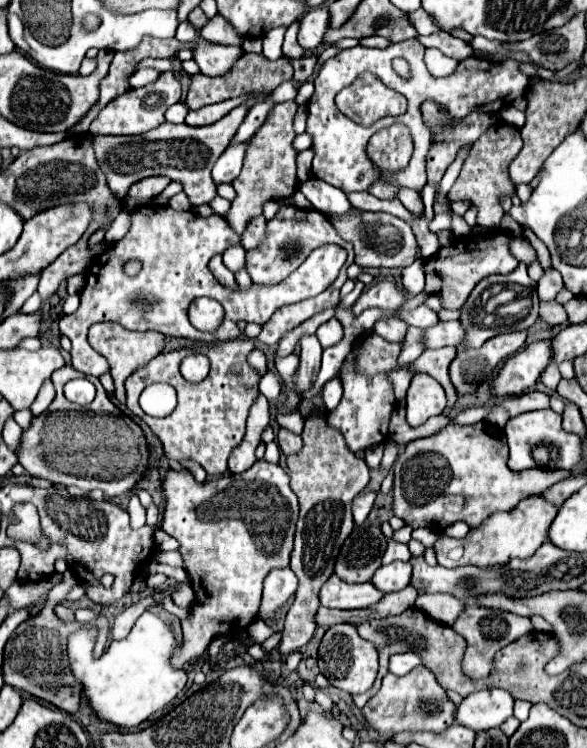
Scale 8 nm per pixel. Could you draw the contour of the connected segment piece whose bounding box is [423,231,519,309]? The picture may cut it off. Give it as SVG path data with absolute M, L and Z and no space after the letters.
M495 231L483 237L465 237L453 239L449 245L441 247L435 255L425 259L425 293L441 299L445 309L461 309L465 297L473 291L473 287L493 273L511 273L519 265L519 261L509 251L511 235L507 231Z

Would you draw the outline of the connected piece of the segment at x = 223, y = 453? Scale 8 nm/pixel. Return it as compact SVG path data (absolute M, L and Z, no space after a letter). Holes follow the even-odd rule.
M239 337L233 341L223 341L215 345L199 345L193 349L179 349L171 353L161 353L153 361L149 361L143 369L135 371L127 383L127 409L141 417L149 429L161 439L165 453L179 461L183 457L189 457L197 461L209 477L221 477L227 473L227 457L229 453L243 441L245 437L245 421L249 415L249 407L253 405L255 397L259 395L259 373L253 371L247 363L249 351L253 351L255 345L251 339ZM201 353L209 357L211 371L201 383L189 383L179 373L179 365L187 355ZM151 383L169 383L177 391L177 407L167 417L151 417L143 413L137 399L139 393L151 385Z

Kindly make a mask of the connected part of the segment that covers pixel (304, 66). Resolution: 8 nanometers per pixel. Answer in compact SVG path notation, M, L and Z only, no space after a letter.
M307 55L307 57L301 57L301 59L291 59L293 63L293 69L295 69L295 77L297 81L303 81L303 79L309 79L311 73L313 73L313 67L317 63L317 57L315 55Z

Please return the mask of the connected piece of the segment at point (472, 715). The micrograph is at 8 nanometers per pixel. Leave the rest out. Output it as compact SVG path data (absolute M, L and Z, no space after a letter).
M485 689L471 693L457 707L457 723L473 731L487 731L499 727L513 715L513 697L503 689Z

